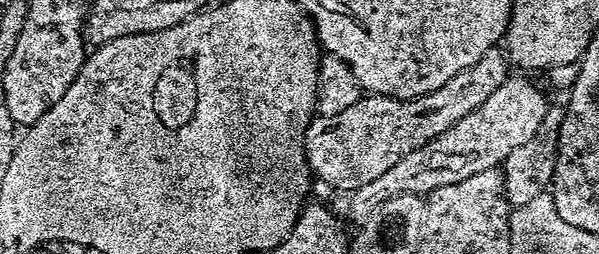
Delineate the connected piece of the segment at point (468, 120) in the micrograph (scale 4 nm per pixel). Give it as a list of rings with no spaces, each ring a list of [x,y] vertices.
[[[510,75],[506,78],[508,79],[502,79],[493,86],[483,102],[470,113],[464,114],[458,122],[452,123],[426,145],[411,150],[378,177],[353,188],[349,194],[351,197],[346,201],[351,220],[357,225],[363,225],[372,210],[394,197],[423,195],[440,184],[507,162],[518,146],[535,134],[548,112],[550,99],[547,99],[536,84],[528,80],[531,78],[522,75]]]

